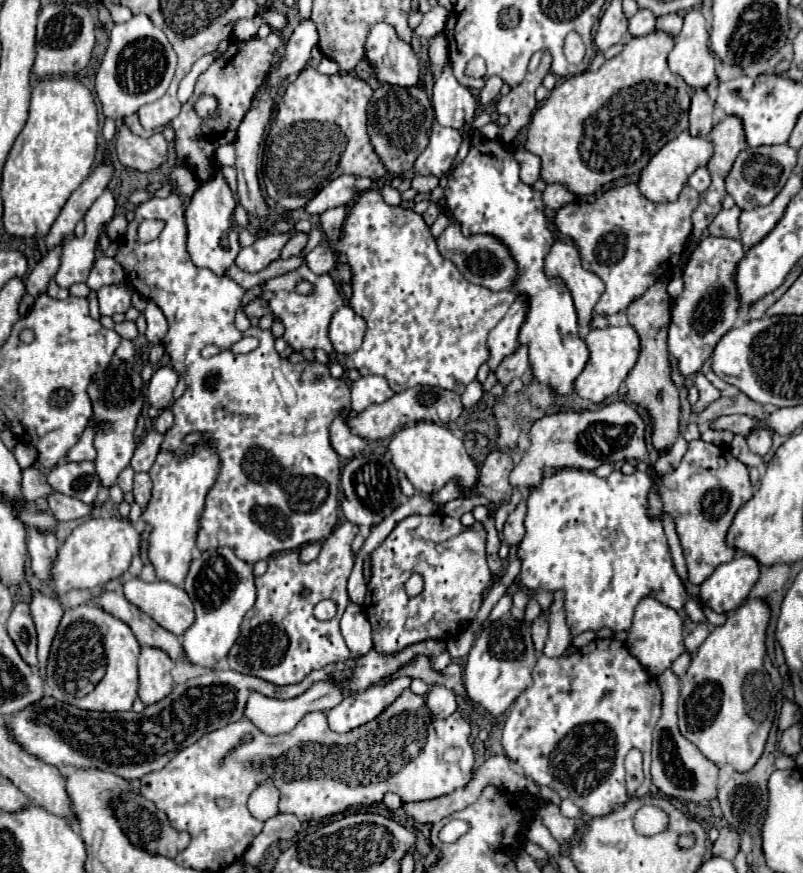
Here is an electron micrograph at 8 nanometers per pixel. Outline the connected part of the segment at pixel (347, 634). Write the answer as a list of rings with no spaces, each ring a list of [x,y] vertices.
[[[348,604],[346,612],[340,620],[340,630],[342,630],[342,636],[344,636],[346,646],[352,652],[352,656],[360,658],[360,654],[368,654],[368,650],[372,650],[370,622],[360,606]]]

